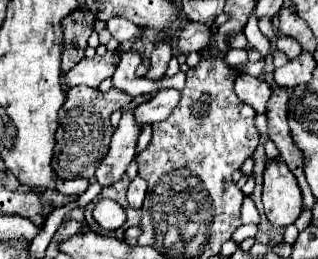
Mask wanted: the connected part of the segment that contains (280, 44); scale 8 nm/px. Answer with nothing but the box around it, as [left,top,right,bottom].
[276,32,302,60]

